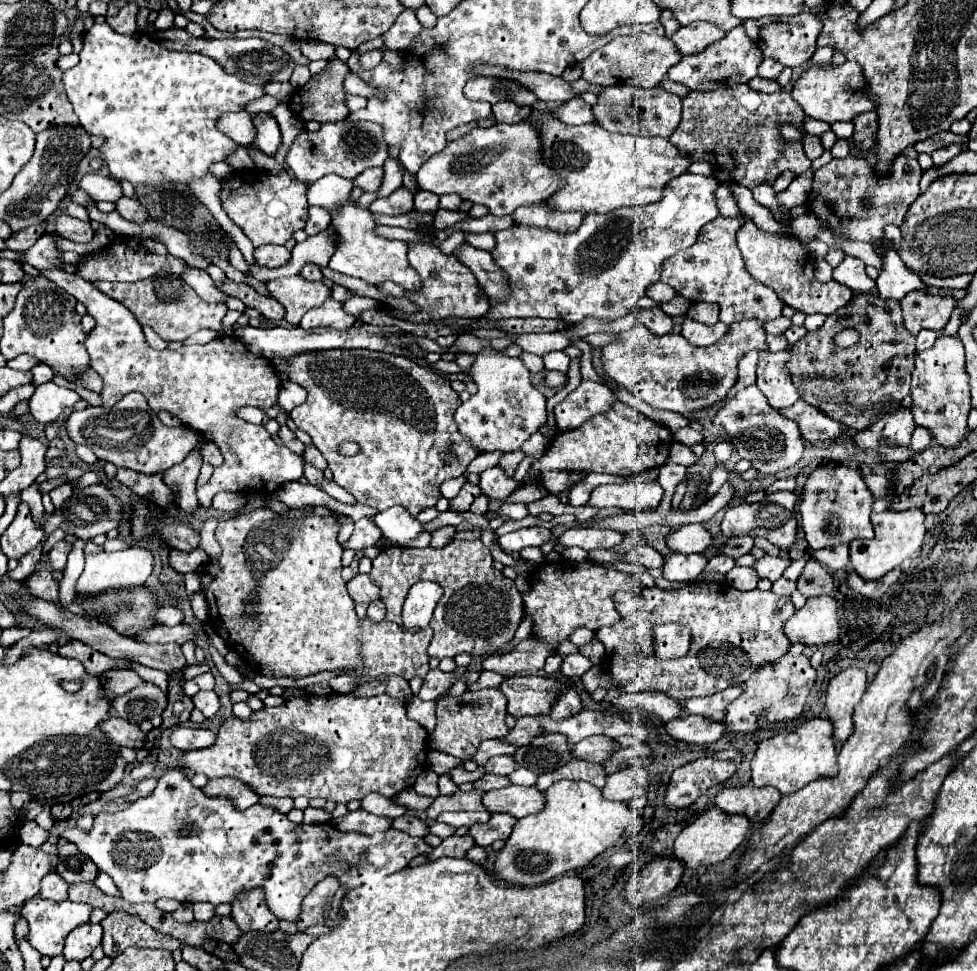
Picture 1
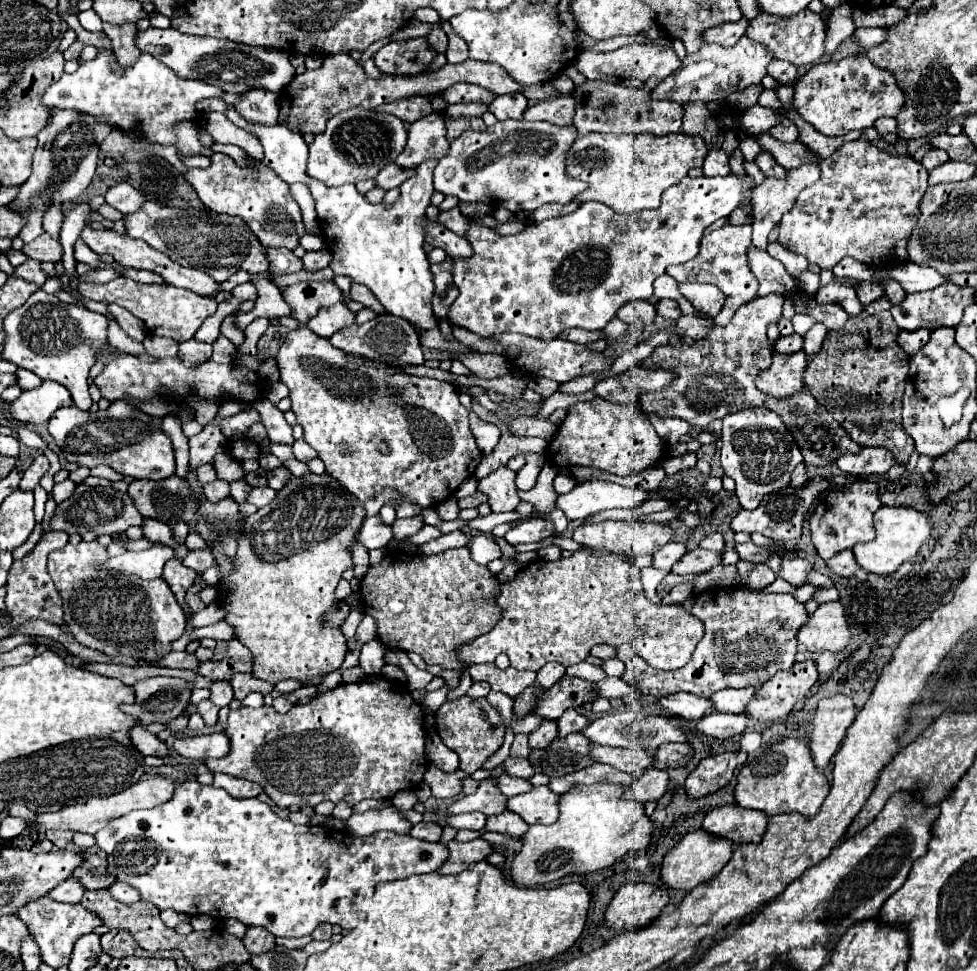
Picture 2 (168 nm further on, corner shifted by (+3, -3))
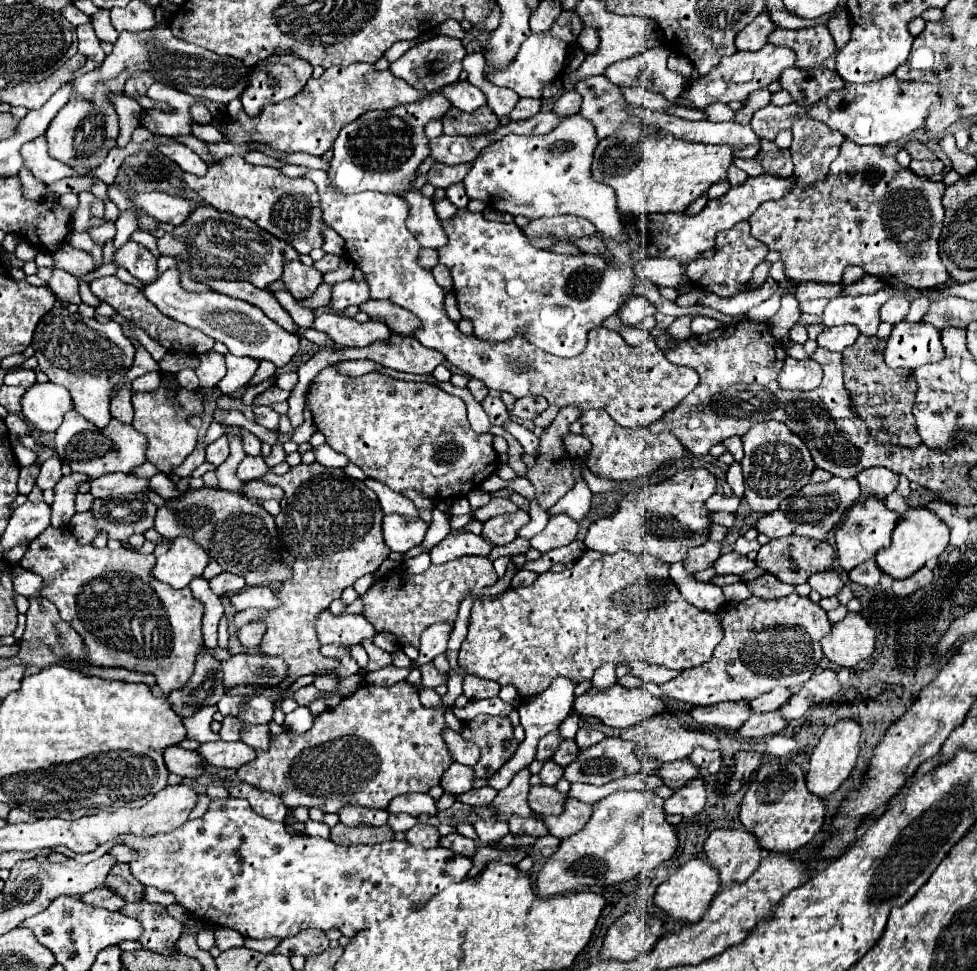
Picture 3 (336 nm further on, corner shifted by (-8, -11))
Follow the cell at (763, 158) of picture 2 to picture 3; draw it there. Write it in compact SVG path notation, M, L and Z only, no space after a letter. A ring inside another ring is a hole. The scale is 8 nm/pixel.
M761 140L759 154L751 160L741 160L735 158L735 166L747 172L749 176L759 176L759 174L773 174L787 178L793 174L793 162L791 162L791 152L777 148L775 142Z

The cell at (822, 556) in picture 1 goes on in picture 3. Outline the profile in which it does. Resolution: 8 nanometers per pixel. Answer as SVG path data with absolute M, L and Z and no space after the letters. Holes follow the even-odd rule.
M865 560L865 564L859 564L857 568L849 570L849 580L859 586L873 588L879 584L879 578L881 578L881 570L877 568L875 560Z

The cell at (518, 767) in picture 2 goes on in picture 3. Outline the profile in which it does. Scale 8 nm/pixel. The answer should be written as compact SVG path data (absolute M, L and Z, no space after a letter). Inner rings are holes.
M547 760L539 772L541 784L545 786L555 786L561 776L563 776L563 768L559 764L553 764L553 760Z

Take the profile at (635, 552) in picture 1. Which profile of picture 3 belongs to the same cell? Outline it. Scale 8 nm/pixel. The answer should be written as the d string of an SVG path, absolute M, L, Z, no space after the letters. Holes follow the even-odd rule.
M705 542L697 548L691 548L685 558L683 558L683 568L687 572L699 572L699 570L705 570L713 564L713 560L717 560L717 556L721 554L721 544L719 542Z

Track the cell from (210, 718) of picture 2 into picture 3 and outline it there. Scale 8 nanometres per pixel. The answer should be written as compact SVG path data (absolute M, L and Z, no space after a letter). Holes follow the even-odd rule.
M225 716L223 722L221 722L221 740L225 742L233 742L233 740L239 740L239 730L241 730L243 722L239 722L235 716Z

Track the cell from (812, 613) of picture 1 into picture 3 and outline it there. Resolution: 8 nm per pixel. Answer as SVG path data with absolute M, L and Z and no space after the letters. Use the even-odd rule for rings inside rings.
M847 612L847 616L835 622L831 632L825 634L821 648L829 662L851 668L873 654L875 630L859 612Z

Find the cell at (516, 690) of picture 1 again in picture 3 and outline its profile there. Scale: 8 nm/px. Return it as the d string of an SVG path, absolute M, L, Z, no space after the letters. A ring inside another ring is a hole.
M613 684L605 690L599 690L599 688L589 688L585 694L577 696L575 702L573 702L573 710L581 716L595 716L599 718L603 724L607 726L613 726L613 728L629 728L641 720L647 720L659 712L665 710L665 704L659 700L659 698L653 698L647 690L643 688L623 688L619 684Z

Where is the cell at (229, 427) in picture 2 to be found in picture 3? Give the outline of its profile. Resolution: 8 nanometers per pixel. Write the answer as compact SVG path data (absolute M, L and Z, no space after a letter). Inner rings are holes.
M161 382L161 386L159 386L157 392L153 392L153 394L149 394L149 392L135 392L131 400L133 400L133 408L135 408L133 426L135 426L141 434L145 434L147 440L149 440L147 460L153 462L153 464L159 468L159 472L169 474L171 468L173 468L173 466L179 466L179 464L195 450L195 446L197 446L197 428L191 426L191 424L187 422L187 418L189 418L189 416L201 416L201 412L203 412L203 396L201 396L199 392L195 392L195 390L185 390L185 388L181 388L181 386L179 386L179 390L173 394L173 392L167 390L167 384Z

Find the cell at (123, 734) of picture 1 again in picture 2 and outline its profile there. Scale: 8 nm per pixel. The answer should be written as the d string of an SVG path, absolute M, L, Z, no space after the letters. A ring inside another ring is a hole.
M134 726L130 732L130 738L134 742L134 746L144 754L144 756L158 756L158 758L166 758L170 754L166 742L162 742L156 734L150 734L144 726Z

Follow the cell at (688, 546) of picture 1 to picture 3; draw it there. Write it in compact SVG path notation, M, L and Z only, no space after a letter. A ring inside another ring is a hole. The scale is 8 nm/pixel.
M741 536L741 538L737 538L737 542L735 542L735 546L733 546L733 552L741 554L741 556L747 556L749 552L757 552L759 548L761 548L761 546L759 546L757 540L749 542L749 540L745 540L745 538Z

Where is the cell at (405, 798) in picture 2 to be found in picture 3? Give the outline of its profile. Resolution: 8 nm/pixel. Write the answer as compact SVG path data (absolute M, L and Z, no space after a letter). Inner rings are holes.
M389 814L387 824L393 832L405 832L409 826L417 824L417 818L411 814Z

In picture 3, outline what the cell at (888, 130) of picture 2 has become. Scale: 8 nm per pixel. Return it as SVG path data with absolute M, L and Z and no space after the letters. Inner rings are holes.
M909 140L903 148L905 148L905 152L909 152L909 156L913 160L933 160L933 158L937 158L925 144L921 144L917 140Z

